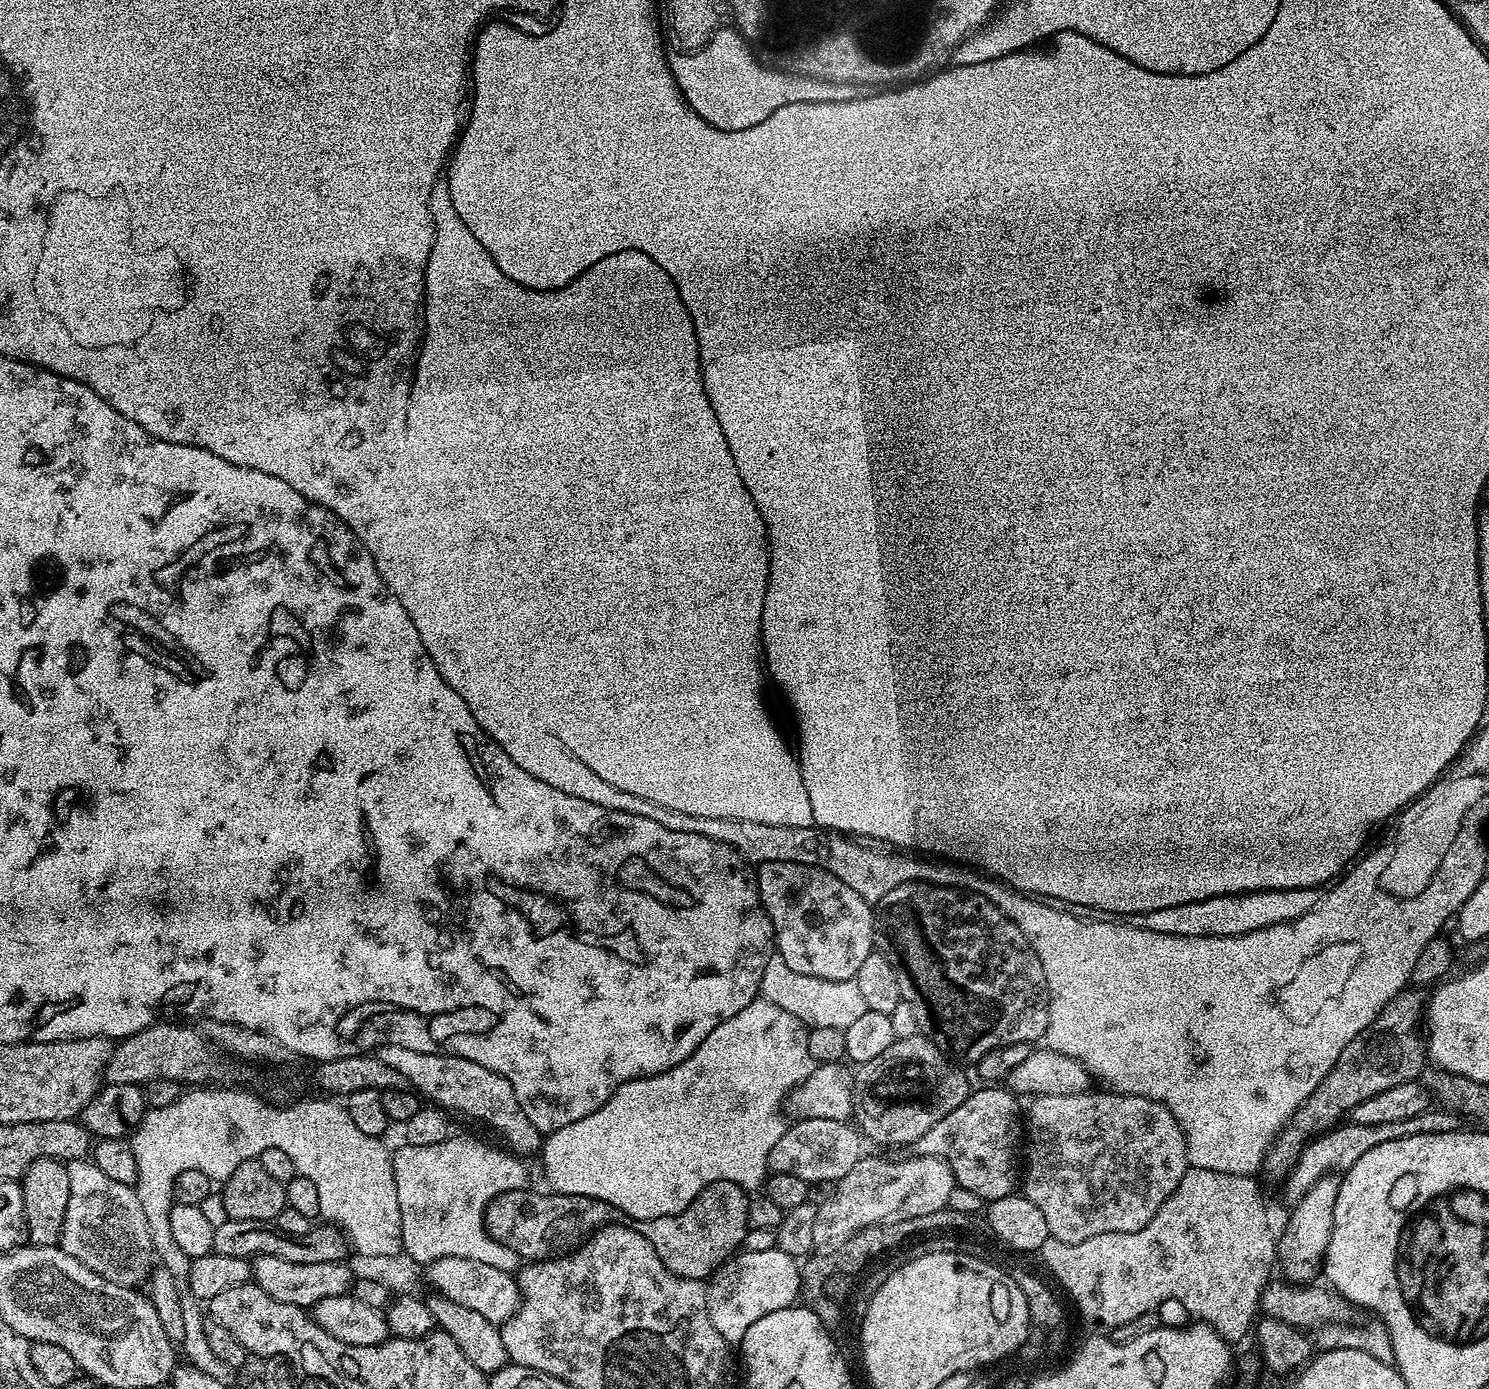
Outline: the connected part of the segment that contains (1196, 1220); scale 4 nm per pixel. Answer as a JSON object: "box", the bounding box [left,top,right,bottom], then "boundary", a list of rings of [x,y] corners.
{"box":[1039,1167,1278,1342],"boundary":[[[1189,1167],[1188,1172],[1182,1178],[1182,1182],[1178,1182],[1178,1190],[1174,1194],[1170,1194],[1170,1198],[1166,1198],[1166,1202],[1160,1207],[1158,1214],[1154,1214],[1152,1221],[1142,1230],[1137,1232],[1111,1232],[1109,1236],[1098,1234],[1094,1238],[1086,1238],[1086,1242],[1078,1242],[1077,1244],[1067,1244],[1049,1238],[1039,1250],[1039,1259],[1044,1259],[1044,1264],[1052,1271],[1053,1278],[1072,1295],[1077,1310],[1092,1324],[1101,1324],[1104,1328],[1120,1328],[1123,1324],[1128,1324],[1131,1320],[1146,1315],[1151,1308],[1158,1307],[1163,1300],[1177,1300],[1192,1315],[1192,1318],[1209,1324],[1223,1340],[1235,1342],[1235,1340],[1242,1339],[1247,1332],[1249,1335],[1253,1331],[1258,1320],[1260,1295],[1264,1288],[1269,1287],[1268,1275],[1271,1274],[1272,1268],[1274,1272],[1278,1264],[1276,1258],[1278,1232],[1277,1229],[1272,1229],[1272,1224],[1268,1221],[1268,1212],[1264,1209],[1264,1200],[1260,1197],[1260,1188],[1254,1181],[1255,1179],[1252,1176],[1222,1174],[1218,1170],[1202,1170],[1201,1168]]]}

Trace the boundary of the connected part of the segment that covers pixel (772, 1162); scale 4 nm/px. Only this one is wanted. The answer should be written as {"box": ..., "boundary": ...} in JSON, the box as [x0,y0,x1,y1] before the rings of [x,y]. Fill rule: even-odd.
{"box":[768,1118,863,1184],"boundary":[[[802,1118],[784,1130],[774,1144],[768,1159],[771,1173],[794,1174],[809,1184],[815,1182],[833,1183],[845,1177],[863,1157],[863,1139],[859,1131],[847,1121],[826,1118]]]}

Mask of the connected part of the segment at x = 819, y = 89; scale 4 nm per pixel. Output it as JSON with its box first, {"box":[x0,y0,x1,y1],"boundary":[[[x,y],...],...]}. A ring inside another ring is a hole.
{"box":[692,37,862,128],"boundary":[[[742,37],[714,40],[696,49],[700,56],[696,56],[696,96],[692,96],[692,100],[704,100],[702,119],[712,120],[724,128],[746,128],[750,118],[774,114],[774,110],[796,101],[805,104],[846,102],[856,99],[862,92],[858,84],[834,84],[785,74],[772,66],[763,68],[757,53]]]}

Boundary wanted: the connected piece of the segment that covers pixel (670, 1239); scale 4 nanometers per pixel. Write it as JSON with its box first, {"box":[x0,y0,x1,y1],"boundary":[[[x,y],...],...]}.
{"box":[645,1180,750,1280],"boundary":[[[719,1180],[716,1182],[716,1192],[708,1192],[704,1188],[694,1202],[690,1202],[692,1212],[686,1209],[677,1214],[680,1220],[654,1218],[656,1224],[648,1220],[648,1235],[645,1238],[650,1246],[654,1246],[654,1254],[662,1258],[666,1270],[687,1280],[704,1280],[731,1260],[743,1245],[749,1229],[749,1201],[750,1196],[745,1188],[734,1182]]]}

